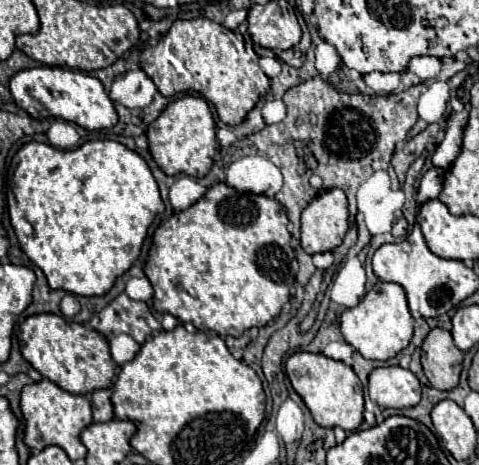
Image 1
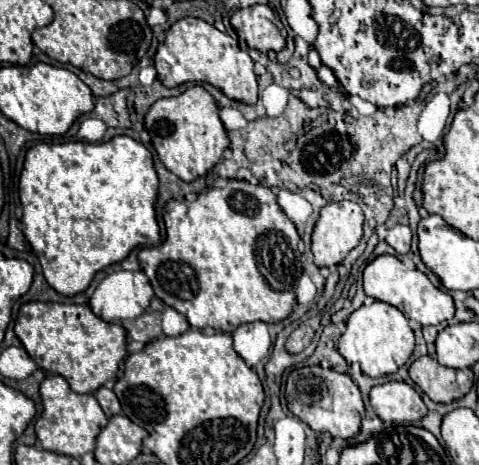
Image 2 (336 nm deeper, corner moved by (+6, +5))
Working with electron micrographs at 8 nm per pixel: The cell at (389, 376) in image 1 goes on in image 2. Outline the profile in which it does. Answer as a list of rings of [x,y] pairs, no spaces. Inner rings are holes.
[[[388,381],[374,387],[370,391],[370,405],[382,421],[392,423],[420,421],[428,413],[428,407],[420,399],[420,395],[402,381]]]

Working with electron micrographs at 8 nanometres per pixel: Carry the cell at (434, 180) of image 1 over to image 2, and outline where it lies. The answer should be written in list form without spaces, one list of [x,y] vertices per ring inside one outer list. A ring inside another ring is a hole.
[[[380,255],[372,263],[368,263],[368,267],[364,269],[364,291],[376,301],[398,307],[406,319],[414,319],[422,325],[440,325],[454,317],[452,297],[446,291],[434,287],[422,271],[408,269],[398,257],[392,255]]]

